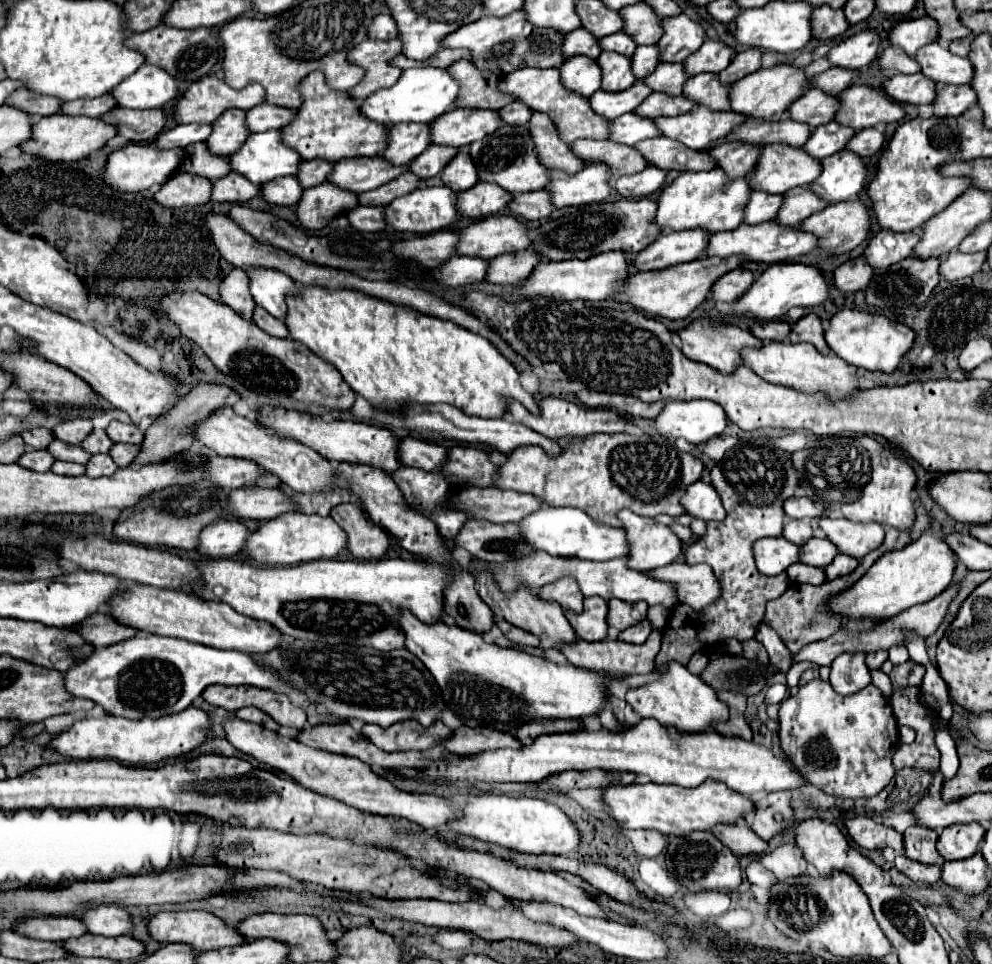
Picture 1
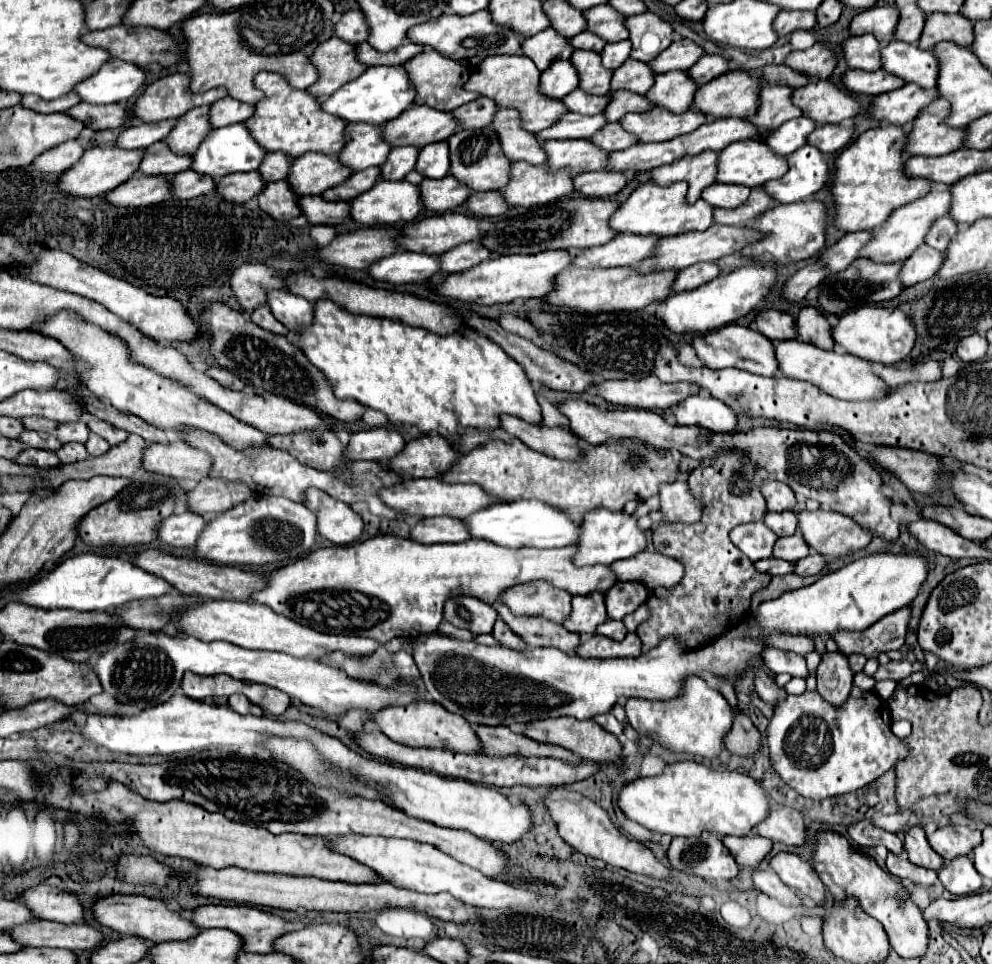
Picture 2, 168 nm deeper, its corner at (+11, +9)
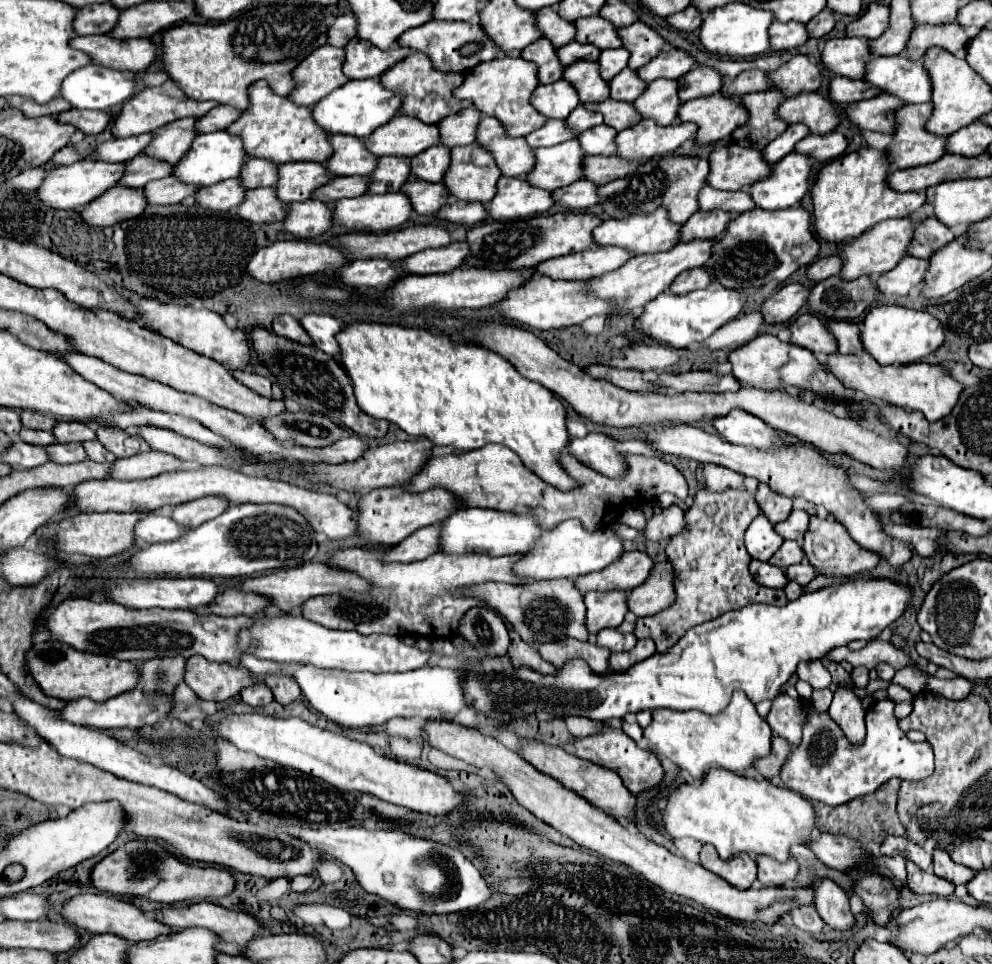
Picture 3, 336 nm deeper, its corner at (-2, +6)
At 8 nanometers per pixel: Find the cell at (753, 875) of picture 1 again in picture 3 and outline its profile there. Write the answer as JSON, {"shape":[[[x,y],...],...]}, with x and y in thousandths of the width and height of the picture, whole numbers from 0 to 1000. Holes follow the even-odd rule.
{"shape":[[[808,940],[808,942],[802,942],[796,946],[800,959],[806,963],[806,965],[813,965],[813,967],[819,967],[819,969],[825,969],[831,965],[831,956],[829,952],[825,950],[823,942],[821,940]]]}

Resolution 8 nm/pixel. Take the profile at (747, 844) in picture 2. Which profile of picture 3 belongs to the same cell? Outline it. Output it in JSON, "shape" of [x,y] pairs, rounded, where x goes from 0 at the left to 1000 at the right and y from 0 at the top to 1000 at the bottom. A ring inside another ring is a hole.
{"shape":[[[764,888],[764,915],[768,919],[792,919],[804,907],[804,894],[796,890],[794,894],[784,894],[776,888]]]}

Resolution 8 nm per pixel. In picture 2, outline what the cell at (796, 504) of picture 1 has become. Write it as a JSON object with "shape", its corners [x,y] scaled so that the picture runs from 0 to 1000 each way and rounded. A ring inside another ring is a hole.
{"shape":[[[771,499],[769,516],[773,520],[775,530],[793,530],[799,528],[803,522],[801,511],[797,511],[797,505],[789,503],[787,499]]]}

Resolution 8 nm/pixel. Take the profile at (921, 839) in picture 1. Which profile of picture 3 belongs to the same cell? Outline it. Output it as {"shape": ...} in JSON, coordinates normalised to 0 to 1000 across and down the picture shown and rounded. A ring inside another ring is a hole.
{"shape":[[[942,882],[942,907],[960,915],[960,917],[976,917],[980,913],[982,905],[978,900],[972,900],[964,894],[960,894],[958,886],[952,882]]]}

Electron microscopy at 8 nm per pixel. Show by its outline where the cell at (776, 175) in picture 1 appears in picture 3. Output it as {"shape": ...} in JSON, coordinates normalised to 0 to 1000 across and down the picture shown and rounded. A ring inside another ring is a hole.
{"shape":[[[742,147],[728,149],[722,158],[716,158],[714,168],[714,193],[722,197],[748,197],[778,176],[766,156],[748,154]]]}

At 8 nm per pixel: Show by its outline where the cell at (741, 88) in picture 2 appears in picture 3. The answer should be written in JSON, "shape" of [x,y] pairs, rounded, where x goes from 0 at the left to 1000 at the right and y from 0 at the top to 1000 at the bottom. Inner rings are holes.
{"shape":[[[728,98],[694,104],[685,110],[685,127],[700,127],[704,131],[700,149],[718,149],[734,145],[746,129],[752,129],[754,116],[742,104]]]}

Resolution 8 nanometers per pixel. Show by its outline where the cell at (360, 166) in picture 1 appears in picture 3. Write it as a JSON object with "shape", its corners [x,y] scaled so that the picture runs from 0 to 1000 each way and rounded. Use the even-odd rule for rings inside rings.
{"shape":[[[290,168],[280,172],[280,189],[278,189],[278,203],[284,210],[306,210],[313,205],[315,197],[327,193],[337,183],[321,168]]]}

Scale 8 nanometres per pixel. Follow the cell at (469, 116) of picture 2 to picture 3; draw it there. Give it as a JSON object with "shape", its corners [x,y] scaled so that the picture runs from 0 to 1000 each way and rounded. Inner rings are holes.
{"shape":[[[468,112],[464,118],[456,118],[444,124],[440,131],[444,133],[444,149],[458,154],[476,149],[480,143],[484,116],[480,112]]]}

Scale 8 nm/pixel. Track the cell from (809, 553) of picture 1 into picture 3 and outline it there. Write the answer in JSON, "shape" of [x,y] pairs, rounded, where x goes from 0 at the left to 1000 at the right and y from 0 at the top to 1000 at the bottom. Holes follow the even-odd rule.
{"shape":[[[790,560],[790,564],[782,571],[782,575],[778,577],[778,581],[774,581],[776,585],[782,585],[786,589],[794,589],[798,585],[804,585],[810,581],[810,571],[804,562],[800,560]]]}

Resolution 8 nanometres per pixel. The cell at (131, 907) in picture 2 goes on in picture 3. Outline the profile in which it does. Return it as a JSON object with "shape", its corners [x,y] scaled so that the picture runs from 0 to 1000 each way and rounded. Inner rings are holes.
{"shape":[[[83,927],[83,929],[75,929],[73,934],[65,936],[63,942],[63,952],[77,961],[77,963],[85,963],[91,969],[117,969],[129,977],[141,977],[141,975],[155,975],[159,971],[171,969],[175,967],[173,963],[165,961],[163,956],[159,956],[155,950],[145,948],[143,944],[139,944],[133,936],[123,936],[115,929],[107,929],[107,927]]]}

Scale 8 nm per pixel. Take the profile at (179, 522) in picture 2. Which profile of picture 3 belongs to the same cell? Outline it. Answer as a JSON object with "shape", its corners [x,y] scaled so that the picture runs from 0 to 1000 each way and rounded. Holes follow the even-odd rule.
{"shape":[[[151,531],[139,539],[139,544],[135,548],[135,558],[137,558],[137,564],[149,566],[149,564],[157,564],[157,562],[177,560],[185,552],[188,552],[188,548],[179,546],[175,539],[171,539],[163,531]]]}

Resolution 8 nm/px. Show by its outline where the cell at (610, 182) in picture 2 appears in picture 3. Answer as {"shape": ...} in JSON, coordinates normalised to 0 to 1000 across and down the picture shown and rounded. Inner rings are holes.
{"shape":[[[581,187],[581,191],[573,191],[569,195],[560,195],[556,199],[556,205],[560,212],[565,212],[571,218],[591,218],[605,210],[605,203],[601,201],[601,191],[593,187]]]}

